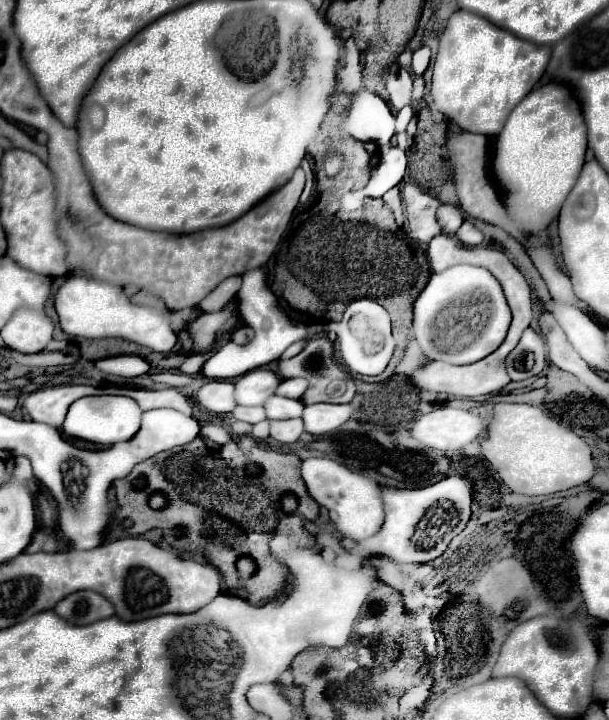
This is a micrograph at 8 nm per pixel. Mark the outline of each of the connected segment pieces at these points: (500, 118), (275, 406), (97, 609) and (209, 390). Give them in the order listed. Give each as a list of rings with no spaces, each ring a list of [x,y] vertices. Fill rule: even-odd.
[[[456,10],[440,36],[430,94],[438,112],[462,130],[496,136],[512,108],[542,78],[548,60],[550,46],[530,44],[478,14]]]
[[[270,396],[268,402],[264,404],[266,408],[266,416],[268,418],[300,418],[300,412],[304,410],[302,400],[290,400],[284,396]]]
[[[84,590],[84,592],[74,592],[72,596],[60,600],[54,612],[72,624],[92,624],[96,620],[114,616],[114,606],[112,602],[104,600],[104,596],[100,596],[98,592]]]
[[[212,380],[212,382],[204,384],[204,386],[198,390],[196,402],[198,402],[208,414],[228,414],[228,412],[232,412],[232,408],[236,406],[232,394],[234,394],[232,382]]]

